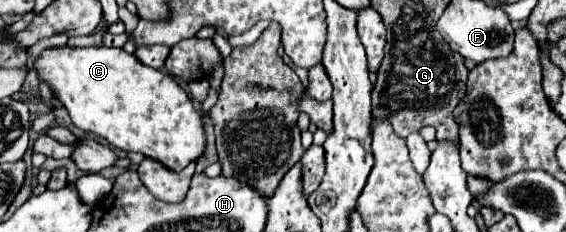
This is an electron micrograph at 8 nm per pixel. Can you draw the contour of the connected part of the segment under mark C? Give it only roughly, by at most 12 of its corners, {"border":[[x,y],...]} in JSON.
{"border":[[106,46],[34,68],[80,130],[174,172],[204,122],[170,74]]}

